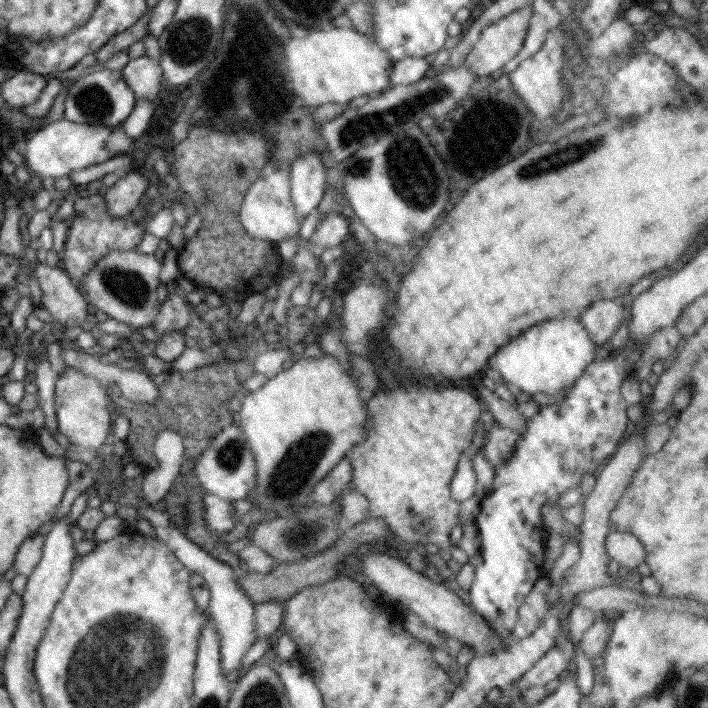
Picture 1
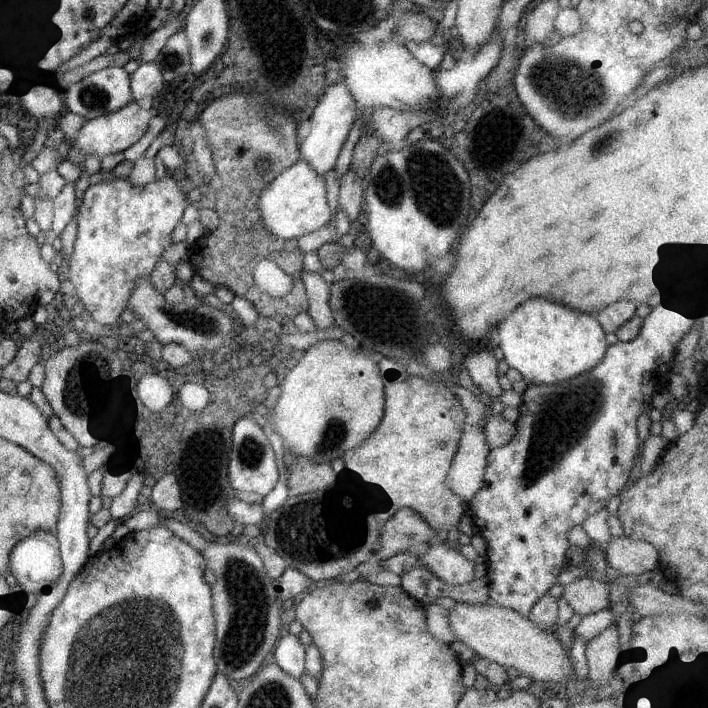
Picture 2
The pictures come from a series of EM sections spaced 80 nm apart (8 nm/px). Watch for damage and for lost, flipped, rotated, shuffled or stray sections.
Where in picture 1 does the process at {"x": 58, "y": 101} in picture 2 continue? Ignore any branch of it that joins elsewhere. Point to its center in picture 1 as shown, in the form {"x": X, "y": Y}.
{"x": 23, "y": 89}

